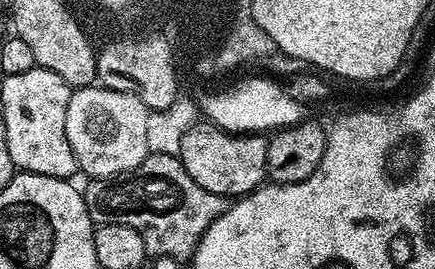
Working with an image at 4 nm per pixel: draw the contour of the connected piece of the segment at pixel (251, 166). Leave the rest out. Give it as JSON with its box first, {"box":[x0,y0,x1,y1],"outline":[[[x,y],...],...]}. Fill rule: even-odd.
{"box":[177,124,268,196],"outline":[[[194,124],[185,132],[177,156],[182,160],[185,172],[189,172],[189,176],[197,180],[205,192],[242,196],[264,185],[268,177],[268,139],[262,133],[231,134],[214,124],[201,125]]]}

